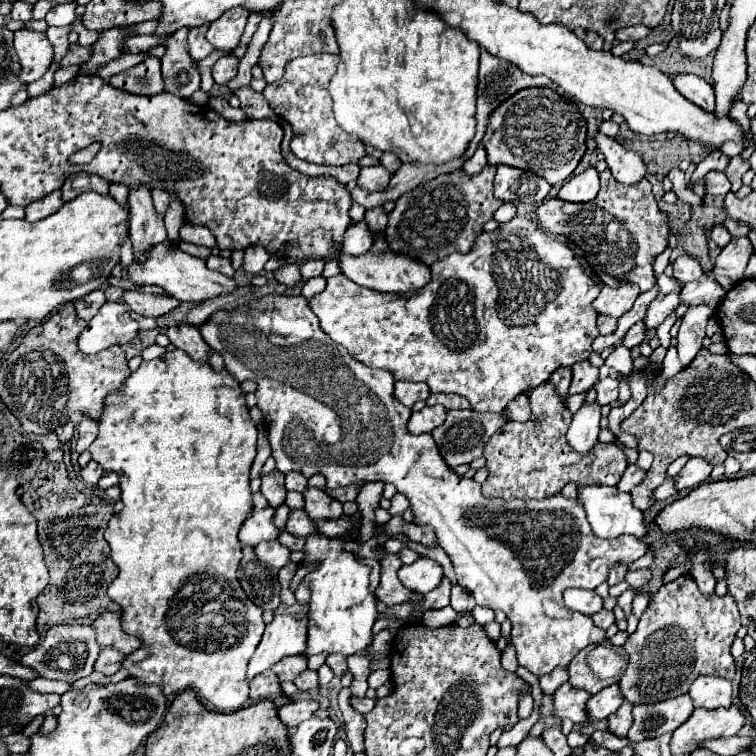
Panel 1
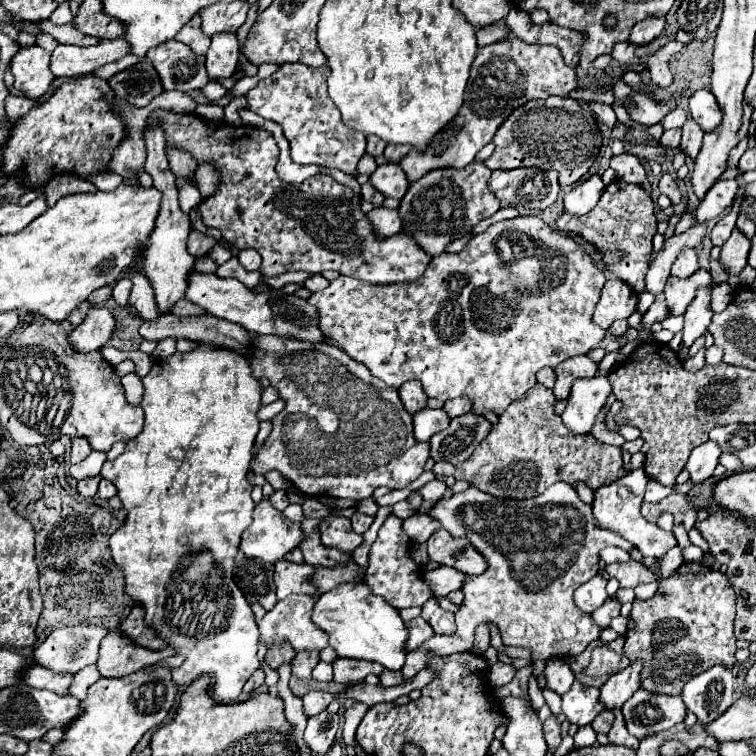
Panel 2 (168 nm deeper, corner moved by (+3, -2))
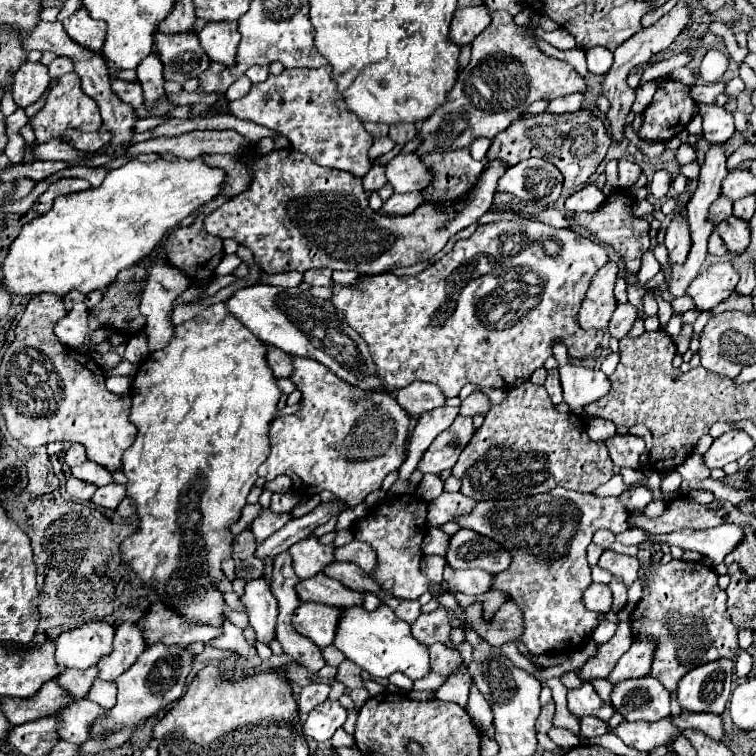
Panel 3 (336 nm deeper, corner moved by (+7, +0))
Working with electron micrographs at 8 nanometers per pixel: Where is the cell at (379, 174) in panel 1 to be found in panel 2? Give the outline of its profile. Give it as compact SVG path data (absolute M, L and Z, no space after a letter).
M383 164L379 166L373 174L371 174L371 184L383 192L389 198L403 198L407 188L409 188L409 180L407 174L403 172L403 168L399 164Z

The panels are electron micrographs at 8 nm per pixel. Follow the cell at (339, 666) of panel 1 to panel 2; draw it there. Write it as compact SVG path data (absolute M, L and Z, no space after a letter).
M338 657L333 662L333 670L335 670L335 682L339 684L355 684L355 682L363 682L365 676L373 674L379 676L383 672L383 666L377 666L375 662L361 662L361 660L353 660L353 658Z

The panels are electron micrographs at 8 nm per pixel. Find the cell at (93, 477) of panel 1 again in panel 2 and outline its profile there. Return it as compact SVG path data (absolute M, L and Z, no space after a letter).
M99 476L97 478L85 478L81 482L77 482L77 492L85 498L93 498L97 494L97 484L99 484Z

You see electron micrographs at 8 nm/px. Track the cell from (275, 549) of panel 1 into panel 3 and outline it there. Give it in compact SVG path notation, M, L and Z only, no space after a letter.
M325 574L299 580L297 596L301 596L301 602L321 602L329 606L355 606L363 602L359 592L345 588L341 582Z

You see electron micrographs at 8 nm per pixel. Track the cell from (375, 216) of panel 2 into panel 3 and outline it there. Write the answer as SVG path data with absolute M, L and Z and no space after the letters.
M409 192L409 194L393 194L381 208L383 214L391 216L407 216L421 204L421 194L419 192Z

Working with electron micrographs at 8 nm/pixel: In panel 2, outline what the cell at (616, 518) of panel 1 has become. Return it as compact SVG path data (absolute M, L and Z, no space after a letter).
M637 468L637 470L625 474L623 478L619 478L617 482L613 482L609 486L601 486L595 492L593 514L595 514L597 522L599 522L599 526L609 526L611 530L617 530L633 546L637 546L643 556L659 558L659 556L667 554L673 546L677 546L677 538L673 536L673 532L661 530L657 524L651 524L651 522L647 522L643 518L641 504L643 504L643 494L645 494L647 482L649 482L649 476L645 474L645 470L643 468Z

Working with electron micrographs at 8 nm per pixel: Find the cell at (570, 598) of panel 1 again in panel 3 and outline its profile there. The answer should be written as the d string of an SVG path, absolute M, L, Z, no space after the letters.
M589 584L589 588L583 592L583 604L585 608L593 612L609 612L611 608L611 590L607 584Z

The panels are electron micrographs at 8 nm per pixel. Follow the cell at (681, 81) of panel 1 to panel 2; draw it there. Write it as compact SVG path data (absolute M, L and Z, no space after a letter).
M697 90L689 98L691 118L707 132L713 132L723 122L723 112L709 90Z

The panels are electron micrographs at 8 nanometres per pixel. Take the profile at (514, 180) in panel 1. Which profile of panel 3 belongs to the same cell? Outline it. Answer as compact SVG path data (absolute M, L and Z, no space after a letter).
M529 158L509 166L497 182L497 192L515 194L523 204L533 208L547 208L553 204L563 186L561 172L541 158Z

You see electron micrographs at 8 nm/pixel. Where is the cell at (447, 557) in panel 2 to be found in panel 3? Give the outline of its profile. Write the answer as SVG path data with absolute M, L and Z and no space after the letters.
M463 528L449 536L445 558L449 566L459 570L481 568L493 574L503 572L511 562L509 552L503 550L497 542Z

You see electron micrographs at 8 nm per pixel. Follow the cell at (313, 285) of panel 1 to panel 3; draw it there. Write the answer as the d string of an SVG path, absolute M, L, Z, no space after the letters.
M321 268L321 270L307 270L303 272L303 282L311 284L311 286L327 286L331 284L331 270L329 268Z

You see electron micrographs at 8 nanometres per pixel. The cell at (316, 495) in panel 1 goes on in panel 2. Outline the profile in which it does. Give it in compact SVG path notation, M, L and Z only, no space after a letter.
M329 516L321 522L321 542L327 548L337 548L345 554L351 554L357 546L363 544L363 536L357 536L351 530L349 518Z

